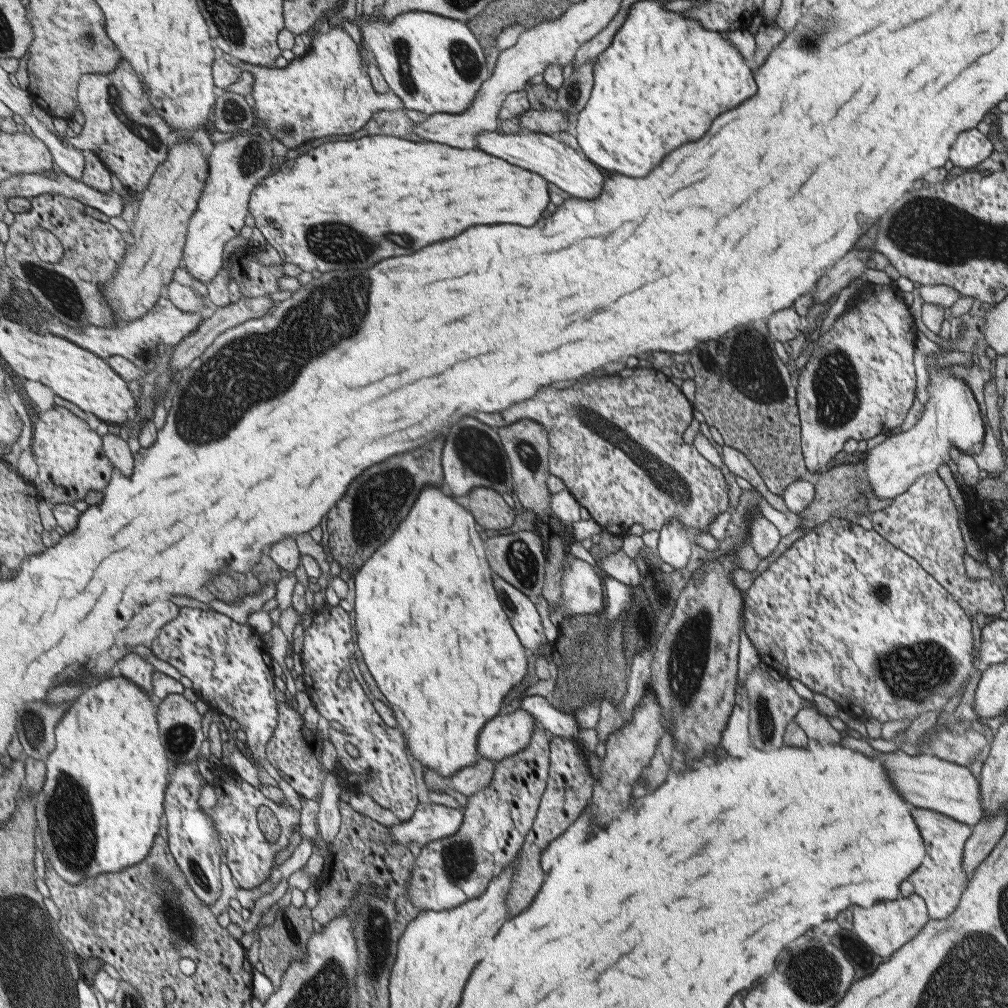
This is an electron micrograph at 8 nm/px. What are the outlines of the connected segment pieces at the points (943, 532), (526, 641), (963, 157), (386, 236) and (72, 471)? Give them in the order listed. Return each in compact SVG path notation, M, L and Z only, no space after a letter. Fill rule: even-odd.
M938 473L928 474L926 480L919 478L904 495L892 500L892 505L888 508L869 514L873 530L920 562L921 567L945 586L970 616L979 612L987 615L998 615L1002 612L1004 600L998 584L992 582L992 577L970 580L964 572L964 540L960 536L958 516L950 500L948 488L938 478ZM924 514L926 520L922 518Z
M494 576L494 588L498 592L504 612L508 614L516 634L520 636L520 642L533 652L540 650L540 646L548 641L535 601L498 576Z
M970 128L961 132L950 147L950 160L954 166L971 170L980 162L984 162L992 151L993 145L987 135L976 128Z
M382 134L378 136L366 136L366 138L360 138L360 140L328 142L328 144L320 146L320 148L312 150L310 154L300 156L300 158L298 158L298 160L294 160L294 162L288 162L284 168L280 168L280 166L277 167L277 170L272 175L266 178L266 180L263 180L262 184L258 185L257 190L253 192L253 199L251 200L251 211L254 212L255 224L262 230L269 243L279 251L279 254L282 256L284 262L293 262L294 264L301 266L306 272L316 272L316 270L319 270L322 273L336 270L332 262L326 262L326 260L324 260L322 256L318 256L318 254L312 250L312 246L310 246L310 230L312 230L312 228L316 228L316 226L322 226L322 224L350 224L350 226L354 226L354 228L356 228L360 234L364 232L366 240L372 244L372 254L368 256L368 262L370 262L370 264L368 264L368 266L364 266L364 268L370 268L370 266L374 266L376 262L380 262L380 260L384 260L384 258L392 258L392 256L406 256L406 254L408 254L408 250L406 250L406 248L410 248L410 252L418 252L420 248L424 248L424 246L428 246L428 244L434 244L434 242L440 242L440 240L454 238L454 236L462 234L466 228L476 226L476 224L522 224L522 226L534 226L534 224L540 220L540 216L542 216L542 212L544 212L546 208L548 208L548 181L544 176L540 176L536 172L528 172L528 170L524 170L524 168L514 166L514 164L508 164L506 160L502 160L502 157L490 156L490 154L486 154L486 152L482 152L482 150L460 150L460 148L452 148L452 146L446 146L446 144L436 144L436 142L428 142L428 144L426 144L426 142L410 142L410 140L400 140L400 138L394 138L394 136L386 136Z
M64 406L40 412L39 421L34 425L32 449L41 472L35 483L42 488L44 500L52 507L84 501L92 490L104 491L110 486L116 470L112 459L104 456L104 438L88 421Z

